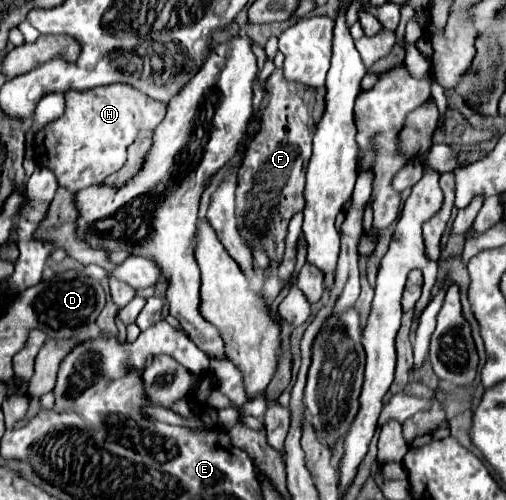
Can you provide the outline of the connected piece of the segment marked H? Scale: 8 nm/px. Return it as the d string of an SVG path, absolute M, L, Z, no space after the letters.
M110 84L110 86L98 86L92 90L84 90L84 92L76 92L70 90L66 92L66 112L60 120L56 120L54 124L46 126L42 132L36 134L34 138L34 148L40 156L40 166L50 168L56 178L58 184L64 188L70 188L72 192L78 192L80 188L88 188L94 184L100 184L106 176L114 174L116 170L120 170L126 162L126 148L132 144L132 140L136 138L138 130L150 128L154 130L166 116L166 104L158 102L150 96L146 96L144 92L128 86L128 84Z

